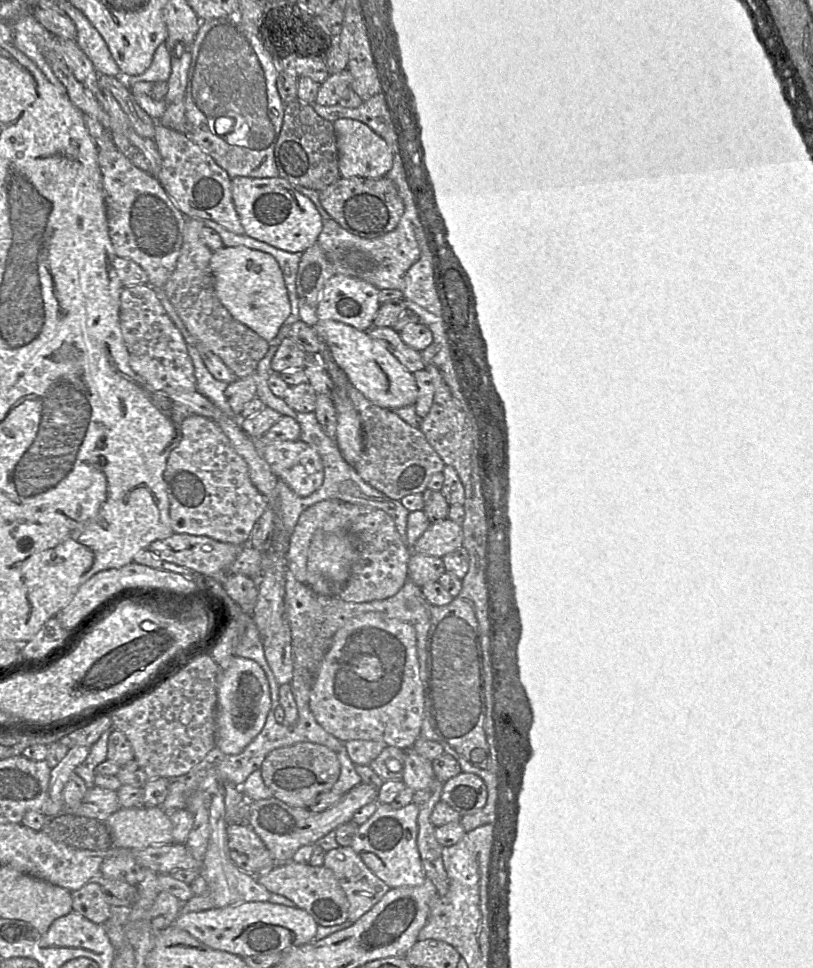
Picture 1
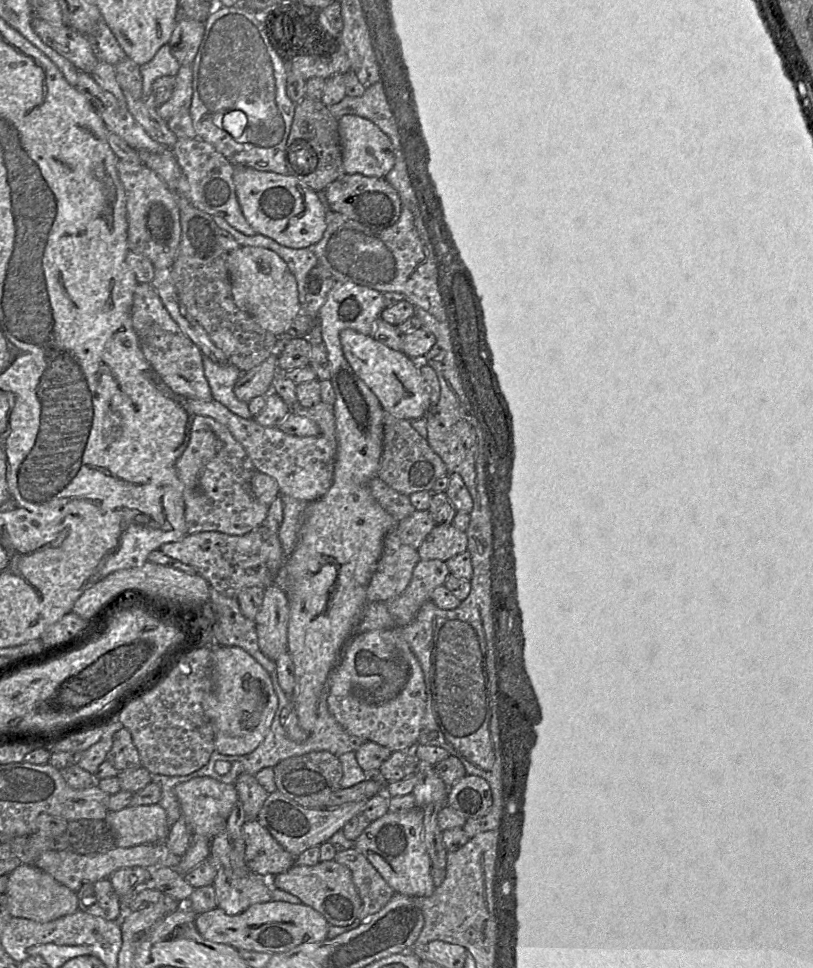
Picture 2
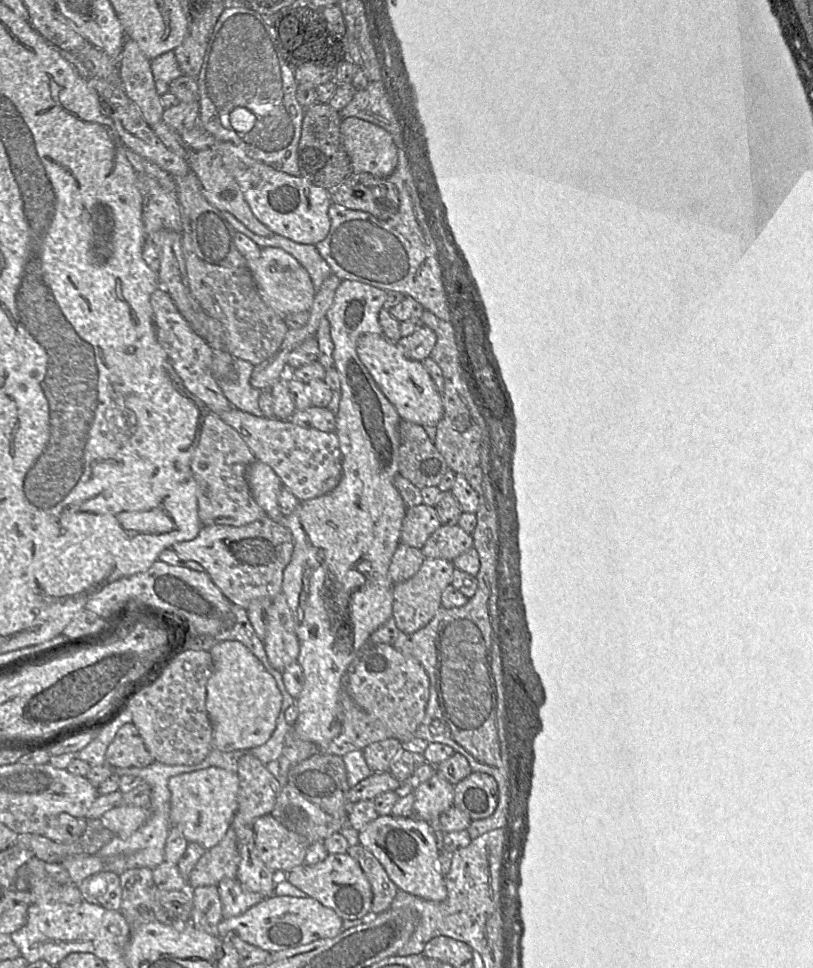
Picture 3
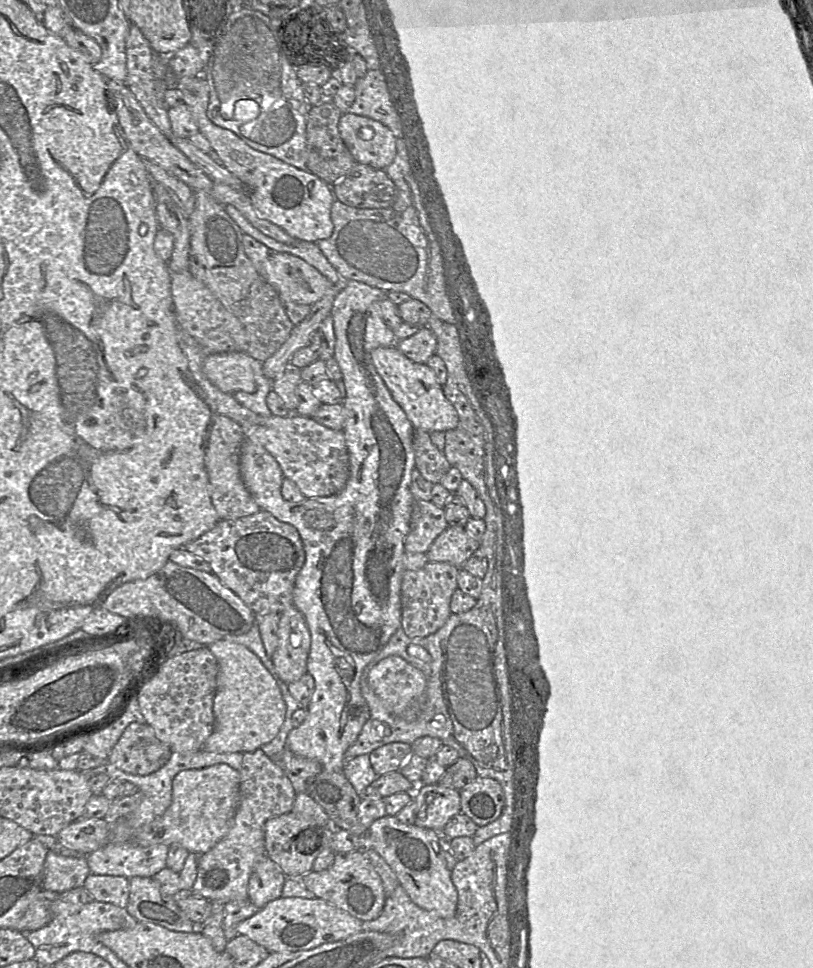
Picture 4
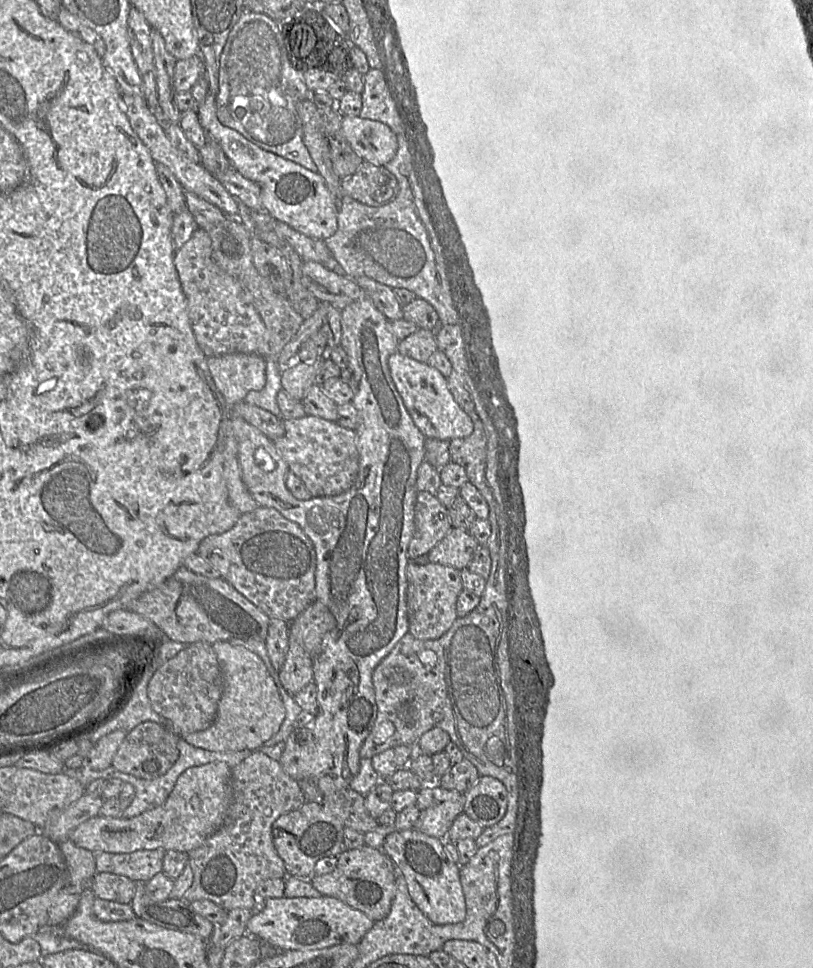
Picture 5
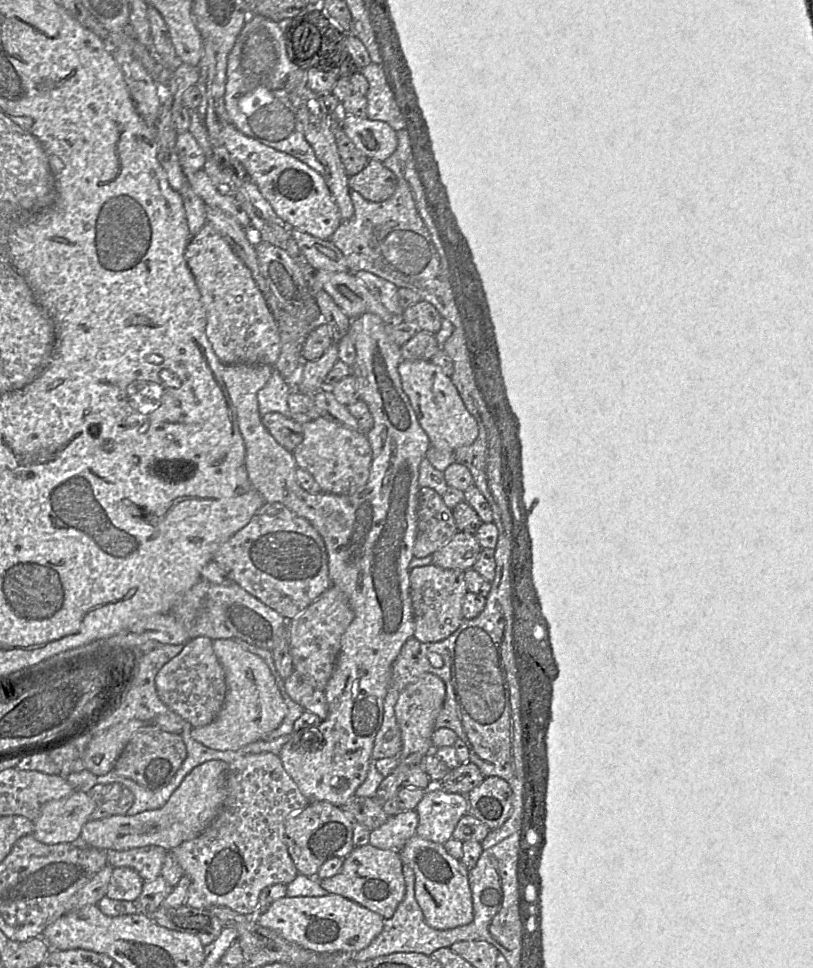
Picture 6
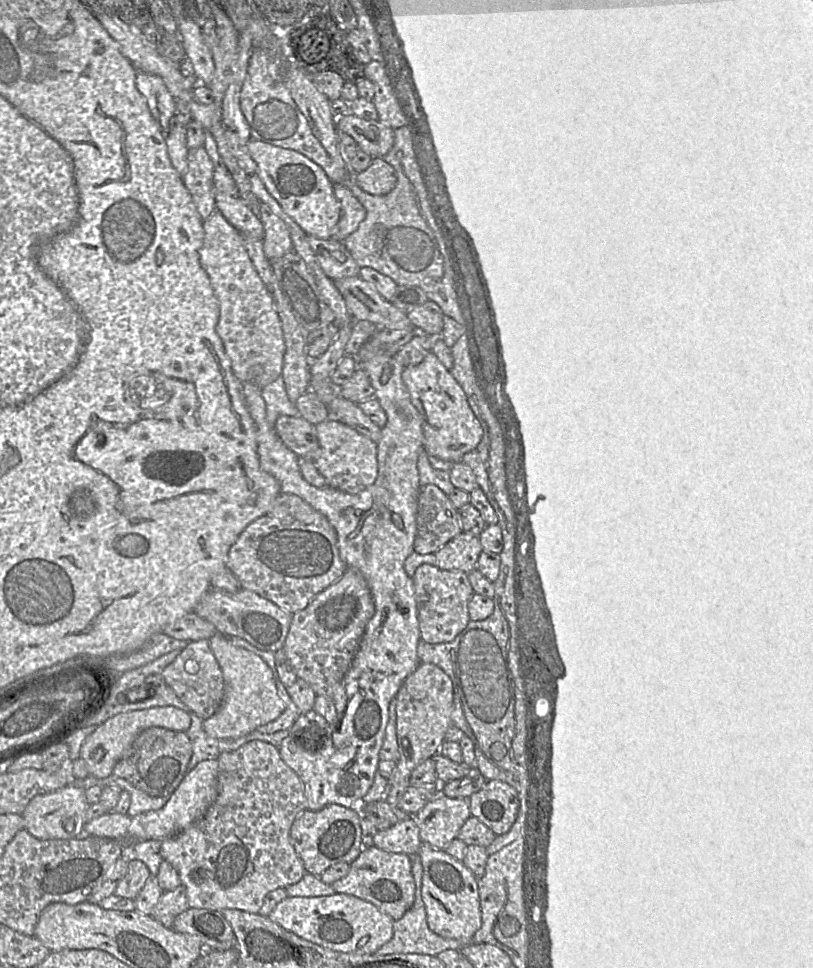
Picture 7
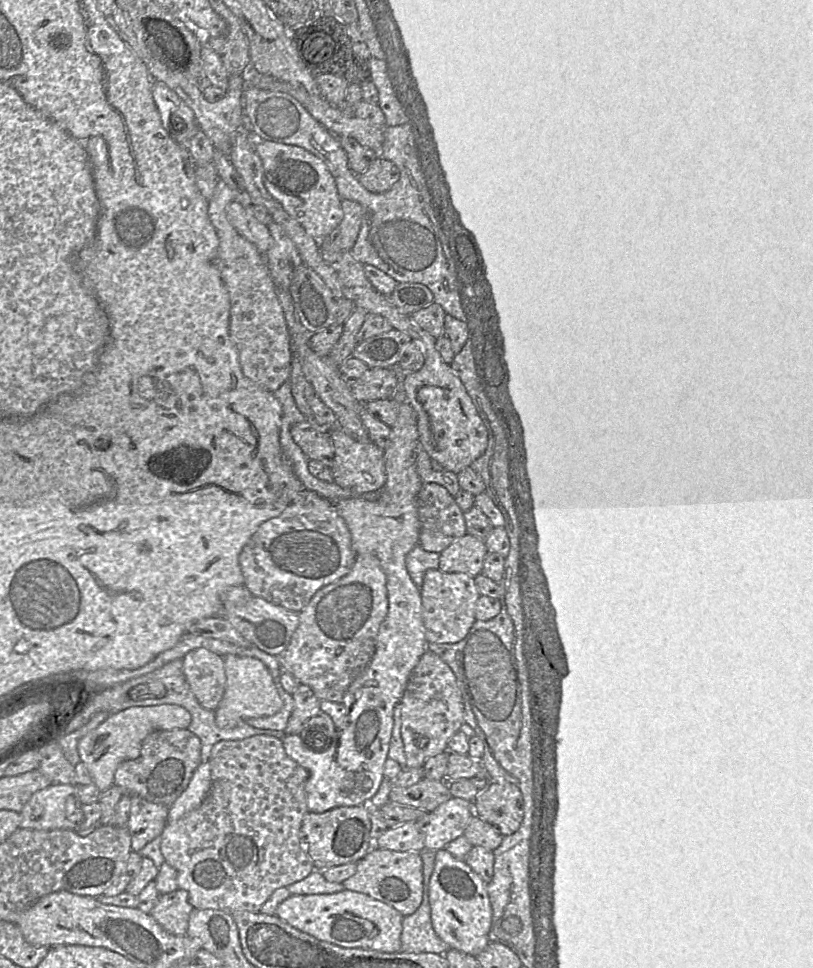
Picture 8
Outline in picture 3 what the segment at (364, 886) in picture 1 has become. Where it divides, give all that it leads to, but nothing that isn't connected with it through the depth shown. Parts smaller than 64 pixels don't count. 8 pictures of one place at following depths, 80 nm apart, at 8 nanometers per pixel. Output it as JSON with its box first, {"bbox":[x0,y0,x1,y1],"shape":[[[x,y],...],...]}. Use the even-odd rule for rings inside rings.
{"bbox":[347,844,399,917],"shape":[[[360,844],[349,847],[347,854],[357,861],[371,886],[372,907],[371,913],[366,917],[376,916],[390,909],[399,889],[389,878],[381,863]]]}

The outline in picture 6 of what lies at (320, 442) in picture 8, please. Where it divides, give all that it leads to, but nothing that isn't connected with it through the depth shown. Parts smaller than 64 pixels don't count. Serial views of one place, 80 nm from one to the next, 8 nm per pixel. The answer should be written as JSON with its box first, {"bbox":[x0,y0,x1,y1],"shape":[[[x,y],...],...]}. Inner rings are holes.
{"bbox":[262,412,303,452],"shape":[[[270,412],[262,416],[262,423],[272,437],[292,452],[303,440],[302,424],[280,413]]]}

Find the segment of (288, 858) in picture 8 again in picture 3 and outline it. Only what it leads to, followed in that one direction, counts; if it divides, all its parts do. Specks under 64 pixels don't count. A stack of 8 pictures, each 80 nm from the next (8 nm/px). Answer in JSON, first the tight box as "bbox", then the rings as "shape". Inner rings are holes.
{"bbox":[188,754,281,891],"shape":[[[251,754],[240,758],[237,776],[239,793],[236,817],[240,817],[243,824],[253,825],[257,818],[272,812],[281,786],[266,765]],[[230,827],[225,837],[206,850],[192,869],[188,877],[189,891],[202,886],[217,886],[224,878],[236,879],[239,861],[236,834]]]}

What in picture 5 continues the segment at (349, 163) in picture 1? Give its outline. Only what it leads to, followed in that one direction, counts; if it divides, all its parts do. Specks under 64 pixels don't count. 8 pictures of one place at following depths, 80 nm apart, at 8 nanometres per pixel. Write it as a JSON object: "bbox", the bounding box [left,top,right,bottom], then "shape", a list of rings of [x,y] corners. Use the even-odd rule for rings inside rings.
{"bbox":[342,116,397,166],"shape":[[[343,116],[342,133],[355,153],[366,162],[384,166],[397,152],[396,134],[381,122]]]}

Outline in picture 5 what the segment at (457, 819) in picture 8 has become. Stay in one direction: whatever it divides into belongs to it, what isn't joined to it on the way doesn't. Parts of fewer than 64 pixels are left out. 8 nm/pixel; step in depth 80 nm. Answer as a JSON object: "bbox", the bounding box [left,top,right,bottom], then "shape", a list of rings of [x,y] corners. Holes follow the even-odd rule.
{"bbox":[415,782,464,840],"shape":[[[437,782],[425,784],[417,795],[419,816],[415,829],[425,835],[446,840],[453,821],[464,812],[464,805],[464,793],[444,789]]]}

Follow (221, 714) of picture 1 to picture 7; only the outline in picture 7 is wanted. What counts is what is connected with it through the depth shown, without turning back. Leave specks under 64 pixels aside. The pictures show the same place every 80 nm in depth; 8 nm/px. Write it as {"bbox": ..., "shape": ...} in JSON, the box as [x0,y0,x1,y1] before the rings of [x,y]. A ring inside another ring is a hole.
{"bbox":[203,634,285,739],"shape":[[[221,634],[209,640],[224,677],[224,697],[218,710],[203,720],[203,729],[212,738],[237,739],[258,727],[276,720],[285,710],[285,704],[278,695],[272,671],[266,662],[255,653],[236,646]]]}

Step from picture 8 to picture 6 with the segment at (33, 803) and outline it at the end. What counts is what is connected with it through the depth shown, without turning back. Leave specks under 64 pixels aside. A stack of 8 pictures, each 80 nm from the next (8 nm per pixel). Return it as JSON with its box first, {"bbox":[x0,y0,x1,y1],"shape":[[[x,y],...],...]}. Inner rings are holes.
{"bbox":[33,790,98,844],"shape":[[[74,790],[70,795],[45,803],[36,820],[34,820],[33,837],[44,844],[72,843],[81,833],[83,825],[89,821],[98,803],[86,792]]]}

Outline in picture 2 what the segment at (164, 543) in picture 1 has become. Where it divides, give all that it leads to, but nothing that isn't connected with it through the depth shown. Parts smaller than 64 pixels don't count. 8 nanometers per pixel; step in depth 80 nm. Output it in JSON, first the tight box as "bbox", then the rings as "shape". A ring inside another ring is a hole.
{"bbox":[159,525,286,597],"shape":[[[261,525],[241,536],[216,531],[187,534],[178,541],[162,544],[159,550],[196,568],[211,588],[228,597],[236,597],[245,588],[257,586],[265,589],[271,586],[286,560],[277,533]]]}

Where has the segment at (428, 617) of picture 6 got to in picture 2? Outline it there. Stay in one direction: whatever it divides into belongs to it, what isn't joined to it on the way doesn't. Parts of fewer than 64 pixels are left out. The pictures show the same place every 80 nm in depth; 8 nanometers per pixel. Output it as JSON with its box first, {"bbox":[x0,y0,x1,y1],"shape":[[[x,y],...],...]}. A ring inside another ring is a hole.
{"bbox":[386,559,449,627],"shape":[[[420,559],[406,589],[386,601],[389,614],[397,627],[405,627],[414,619],[420,607],[431,599],[433,590],[444,585],[449,573],[447,564],[442,560]]]}

